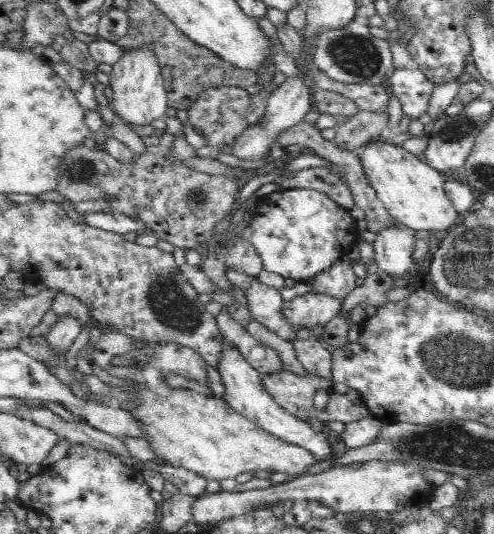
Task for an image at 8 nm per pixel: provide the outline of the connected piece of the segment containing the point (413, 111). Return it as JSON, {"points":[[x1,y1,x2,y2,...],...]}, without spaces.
{"points":[[402,67,393,72,390,82,401,105,410,119,421,117,429,105,434,83,415,68]]}

